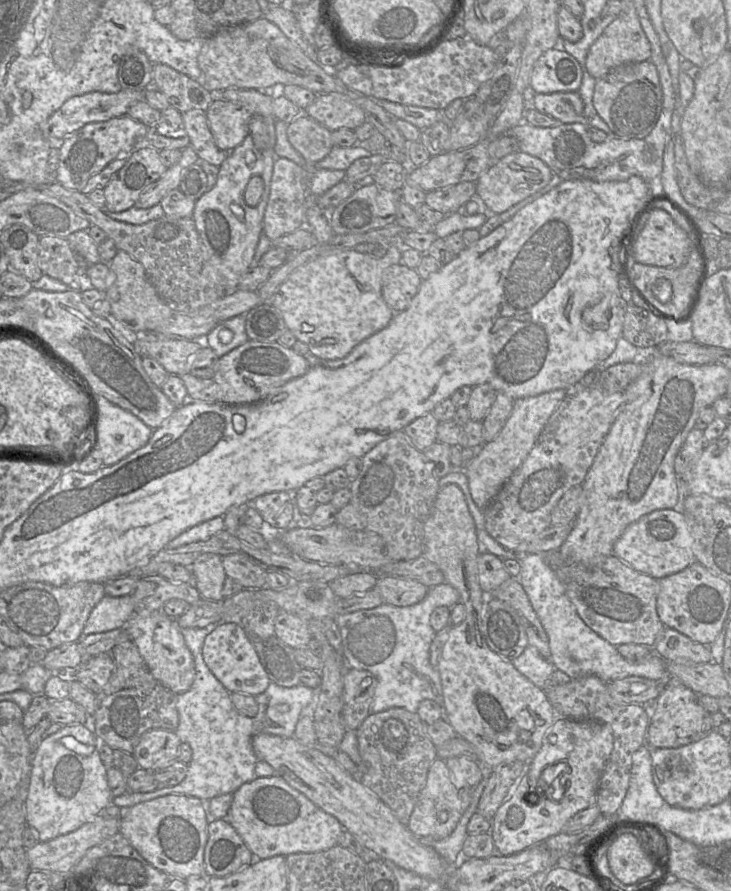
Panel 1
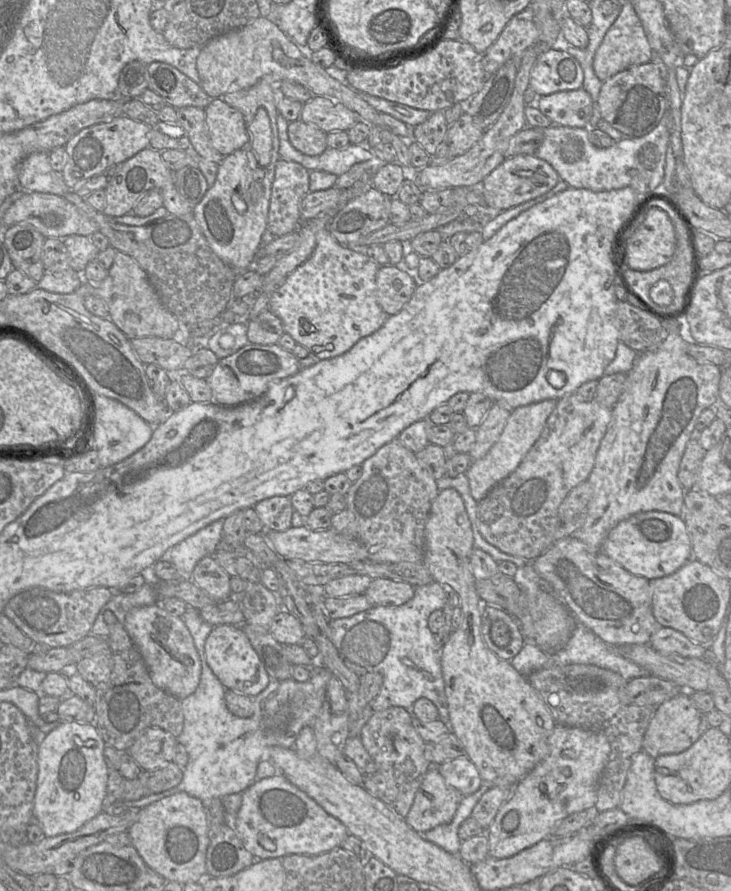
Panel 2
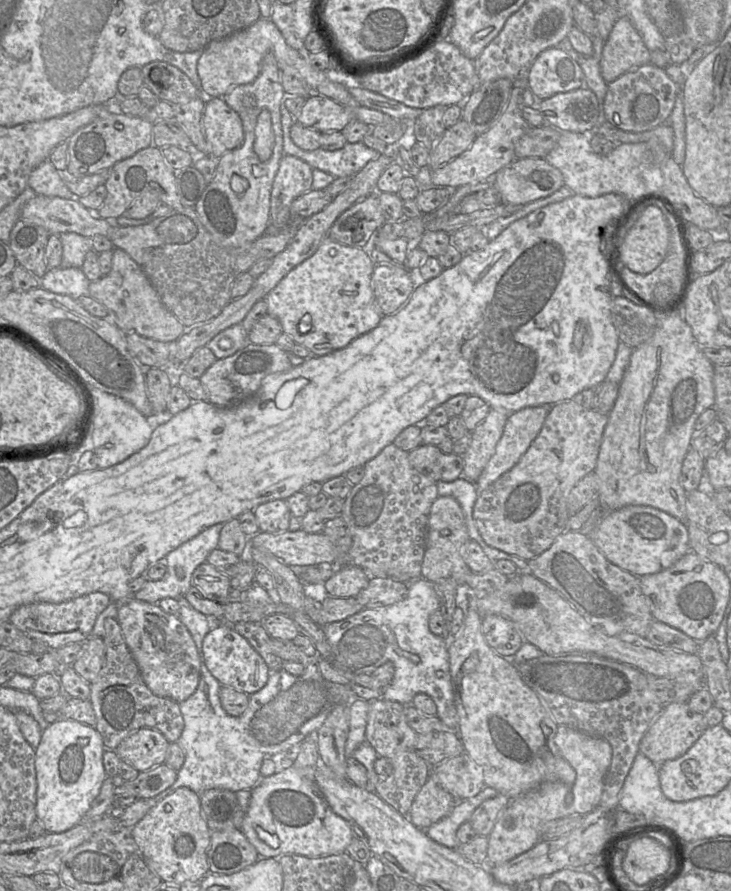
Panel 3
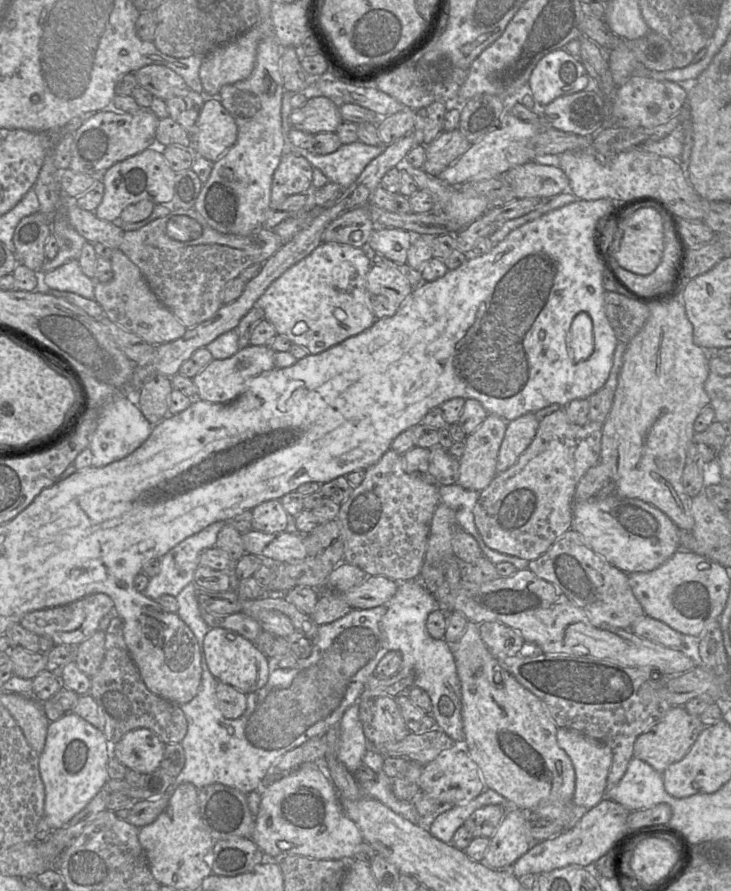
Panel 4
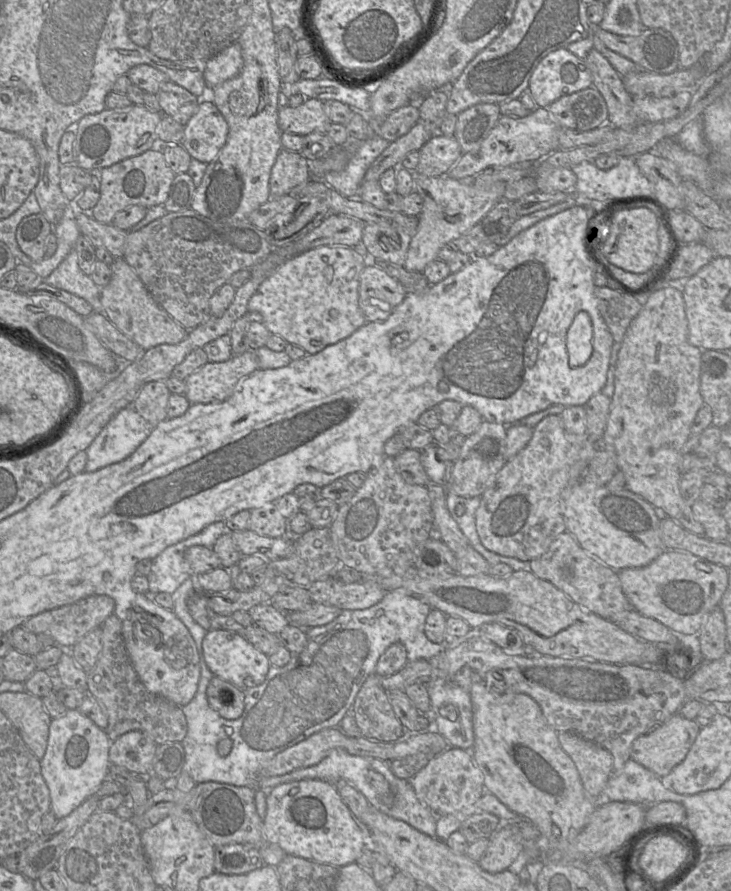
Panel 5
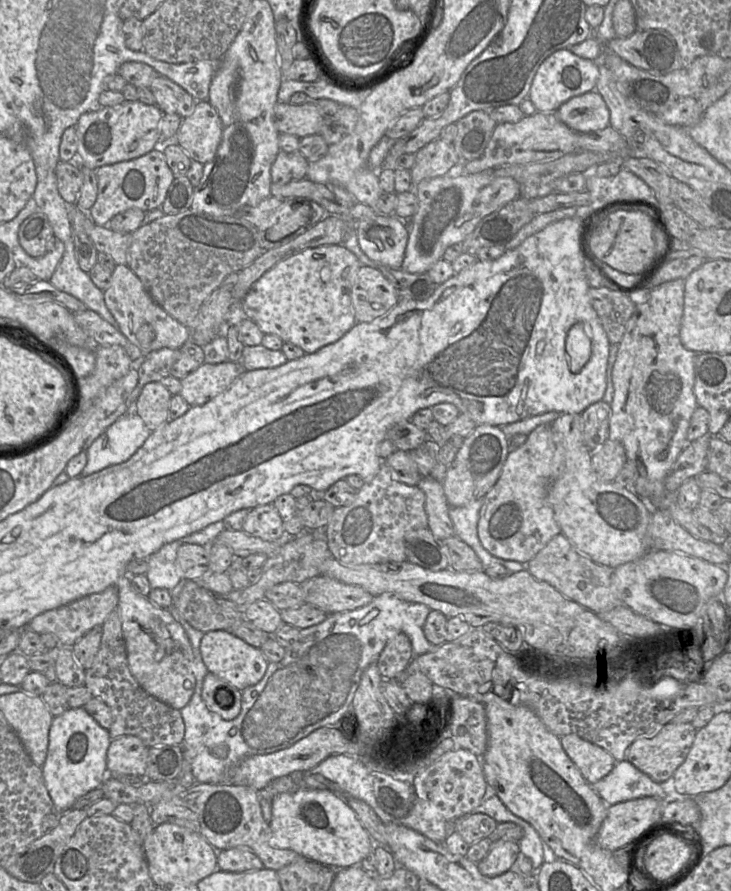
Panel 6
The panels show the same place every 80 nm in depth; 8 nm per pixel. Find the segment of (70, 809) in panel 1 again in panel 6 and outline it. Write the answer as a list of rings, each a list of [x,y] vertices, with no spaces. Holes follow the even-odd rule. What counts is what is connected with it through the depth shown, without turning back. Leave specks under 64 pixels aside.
[[[83,707],[68,708],[52,719],[45,763],[41,767],[43,779],[53,802],[53,810],[62,814],[70,810],[76,800],[91,790],[101,787],[108,772],[106,768],[107,750],[111,742],[108,730],[101,727]]]

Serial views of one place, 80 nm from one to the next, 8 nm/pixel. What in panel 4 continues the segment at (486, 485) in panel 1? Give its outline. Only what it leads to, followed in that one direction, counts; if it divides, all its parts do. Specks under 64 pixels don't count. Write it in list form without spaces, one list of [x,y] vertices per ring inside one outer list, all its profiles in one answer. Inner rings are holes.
[[[532,412],[507,422],[497,456],[497,474],[511,467],[528,448],[536,435],[539,422],[535,413]]]

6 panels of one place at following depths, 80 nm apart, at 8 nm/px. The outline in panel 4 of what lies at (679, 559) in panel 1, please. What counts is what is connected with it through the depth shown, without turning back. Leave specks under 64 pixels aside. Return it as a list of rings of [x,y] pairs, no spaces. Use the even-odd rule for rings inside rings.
[[[616,494],[604,499],[591,498],[574,502],[572,515],[572,529],[580,534],[584,543],[608,563],[627,574],[652,571],[680,549],[680,529],[661,510],[640,499],[622,498]]]

